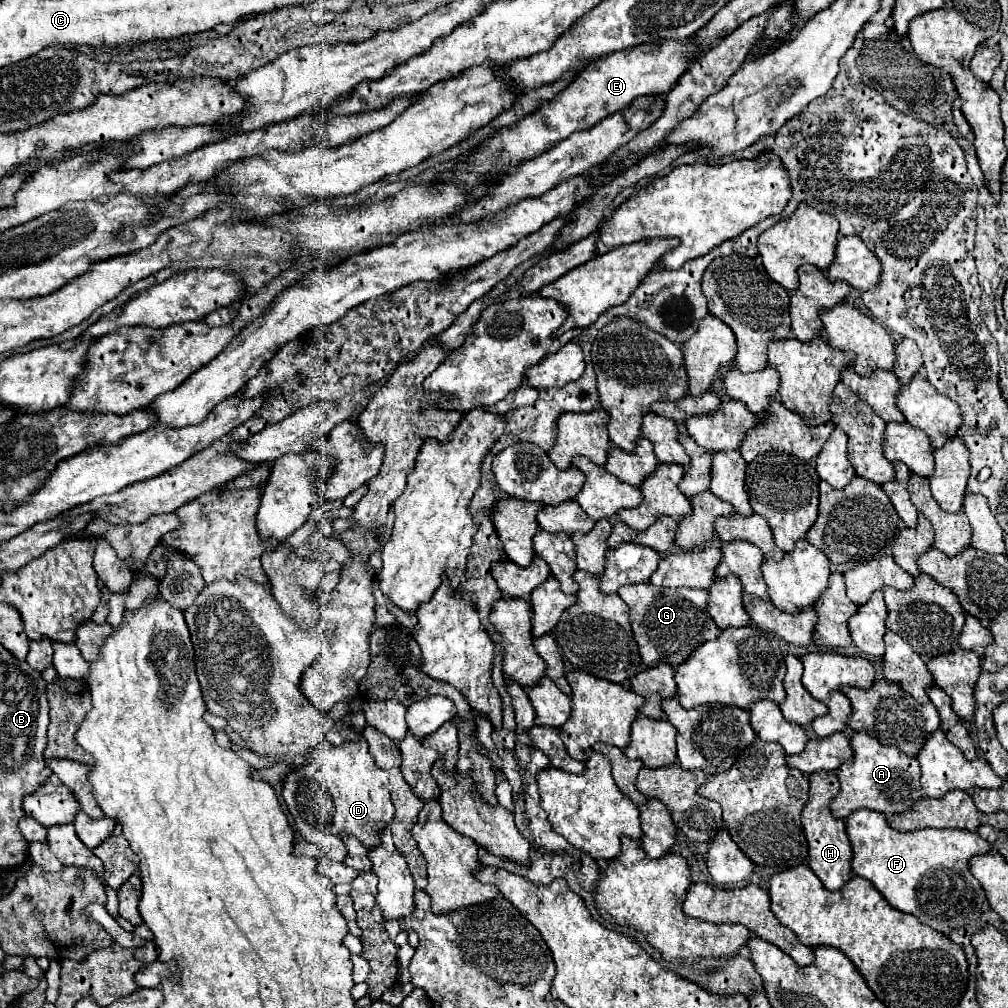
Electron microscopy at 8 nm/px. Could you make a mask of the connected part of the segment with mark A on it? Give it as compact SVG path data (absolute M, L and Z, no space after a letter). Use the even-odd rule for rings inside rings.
M855 732L851 736L851 750L853 760L847 760L837 770L841 788L829 806L835 818L843 820L857 808L869 808L881 814L905 812L907 808L911 808L911 804L923 798L923 790L919 784L921 768L917 764L917 758L899 752L899 748L895 746L879 744L879 740L871 738L867 732Z

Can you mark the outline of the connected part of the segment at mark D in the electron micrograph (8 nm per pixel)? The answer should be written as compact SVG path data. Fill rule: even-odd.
M357 740L355 744L319 744L315 748L313 760L303 766L299 772L291 772L283 784L283 800L289 808L289 814L295 820L297 832L307 840L307 842L319 842L325 838L325 834L335 834L339 836L341 832L351 834L357 838L365 848L373 850L379 846L379 834L383 828L387 828L393 822L395 808L387 792L387 772L375 766L369 750L367 750L367 740Z

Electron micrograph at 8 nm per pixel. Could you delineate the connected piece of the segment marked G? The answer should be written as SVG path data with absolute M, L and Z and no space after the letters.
M627 584L617 590L617 594L629 606L629 622L633 628L633 638L639 646L639 656L647 666L655 662L665 662L677 668L695 646L713 640L719 628L707 616L707 592L697 588L661 588L653 584Z

